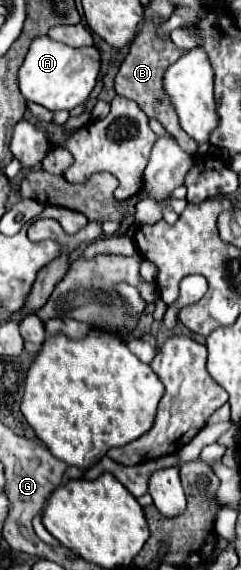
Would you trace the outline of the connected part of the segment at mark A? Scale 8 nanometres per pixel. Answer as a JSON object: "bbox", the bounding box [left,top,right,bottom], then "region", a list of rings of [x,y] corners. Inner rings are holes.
{"bbox":[17,36,101,110],"region":[[[37,36],[31,42],[31,48],[19,68],[17,82],[21,94],[35,104],[45,106],[47,110],[73,110],[83,104],[91,90],[97,84],[97,76],[101,70],[101,54],[95,46],[89,48],[71,48],[67,44],[55,42],[47,36]]]}

